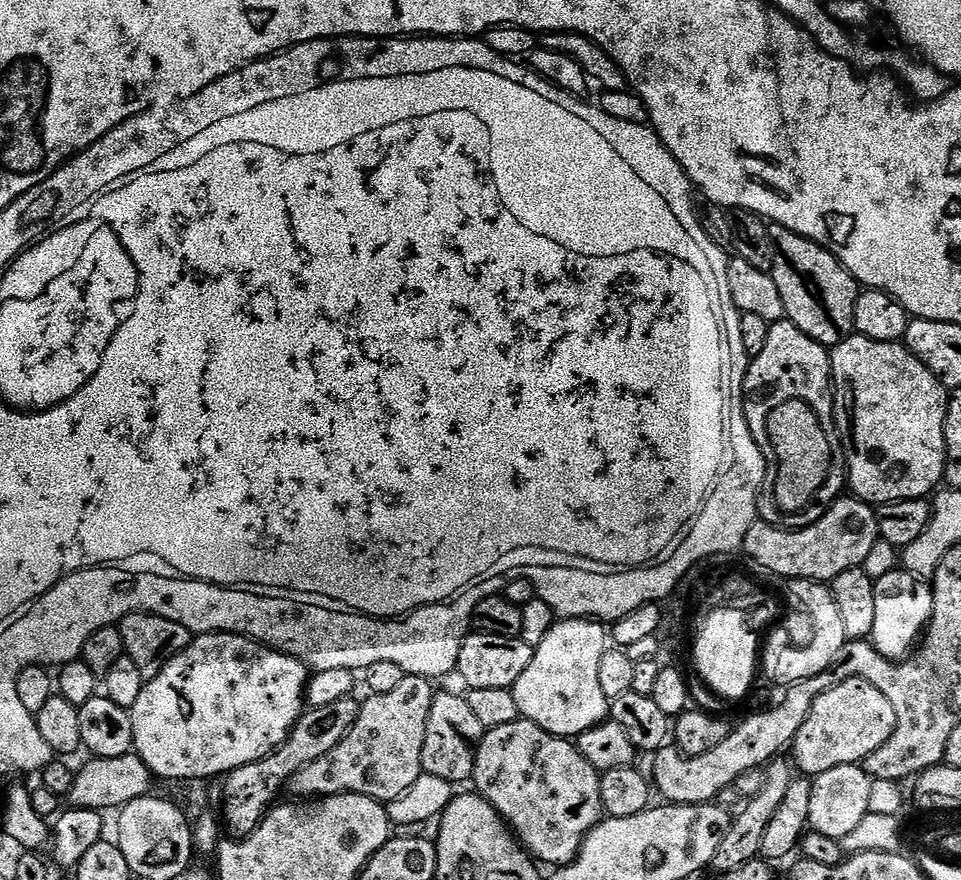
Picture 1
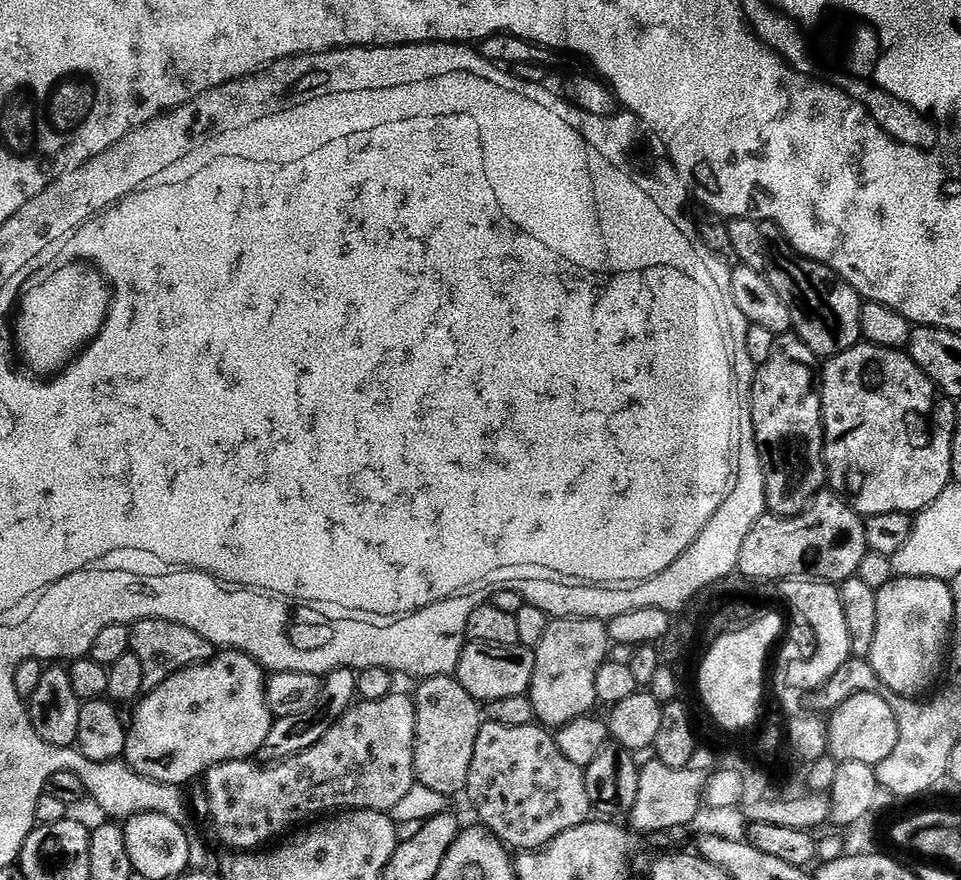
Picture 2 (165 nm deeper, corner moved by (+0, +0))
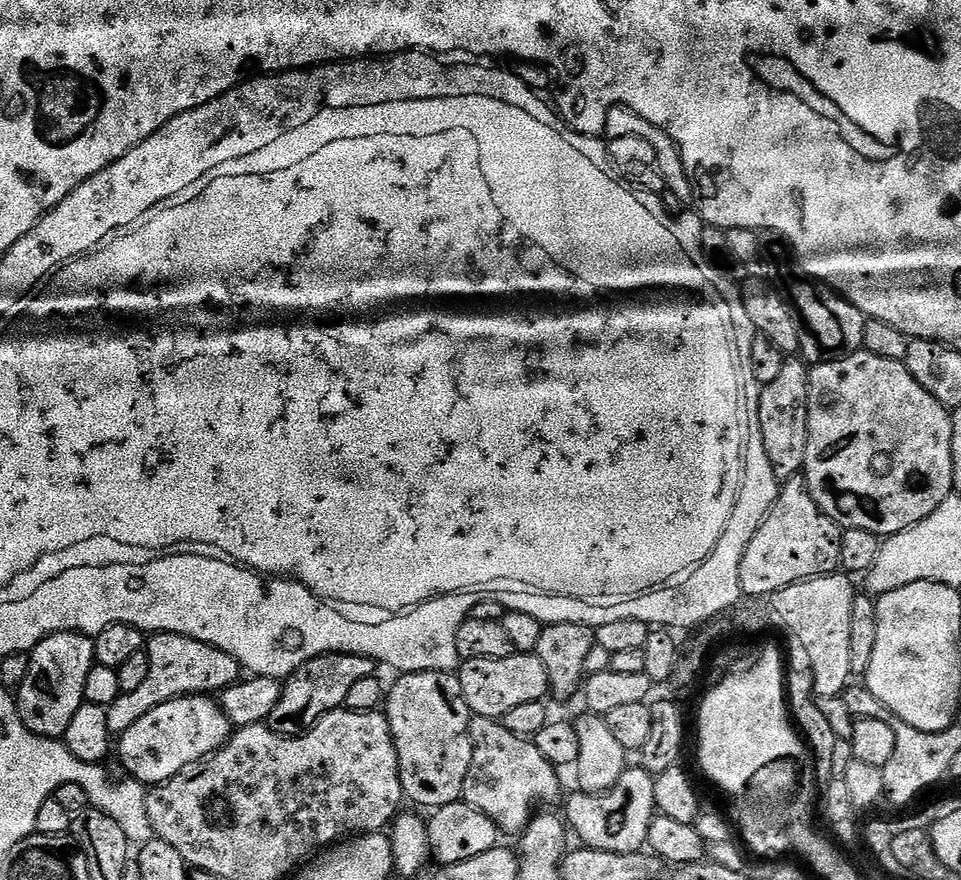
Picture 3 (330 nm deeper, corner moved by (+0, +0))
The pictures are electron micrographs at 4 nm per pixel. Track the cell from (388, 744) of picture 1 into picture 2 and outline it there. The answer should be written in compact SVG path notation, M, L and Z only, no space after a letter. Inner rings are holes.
M393 694L378 698L378 702L353 703L352 707L328 727L326 734L314 746L284 760L255 764L255 759L227 760L208 769L203 777L204 796L208 799L208 816L212 819L212 832L228 850L256 850L275 836L283 837L287 828L299 820L311 821L325 814L341 810L374 810L391 813L398 801L416 783L414 770L414 742L416 741L416 708L411 695Z

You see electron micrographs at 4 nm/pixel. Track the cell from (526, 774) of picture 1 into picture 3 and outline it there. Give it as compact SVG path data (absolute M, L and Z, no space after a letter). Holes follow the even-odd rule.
M478 716L469 724L468 733L472 739L472 757L463 803L486 814L501 833L523 832L538 806L552 806L559 798L561 773L556 765L542 758L542 750L531 739L510 734L503 723Z

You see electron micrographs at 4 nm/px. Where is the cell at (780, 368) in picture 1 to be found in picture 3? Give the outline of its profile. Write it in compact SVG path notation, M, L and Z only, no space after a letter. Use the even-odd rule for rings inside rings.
M785 359L782 371L774 377L774 382L763 385L760 390L760 433L766 446L766 458L770 458L770 466L780 482L797 475L808 459L808 370L809 365L803 359Z

